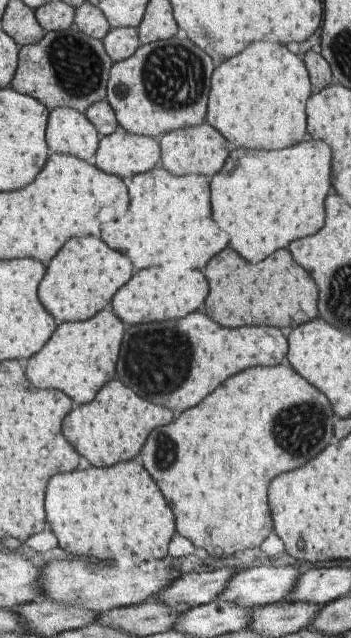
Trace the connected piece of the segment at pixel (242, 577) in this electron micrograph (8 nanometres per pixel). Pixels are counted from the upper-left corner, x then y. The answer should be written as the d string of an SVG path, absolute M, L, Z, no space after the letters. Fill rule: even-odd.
M267 560L262 564L246 565L232 574L228 586L218 596L218 600L245 609L286 601L298 578L300 570L289 565L277 568Z

